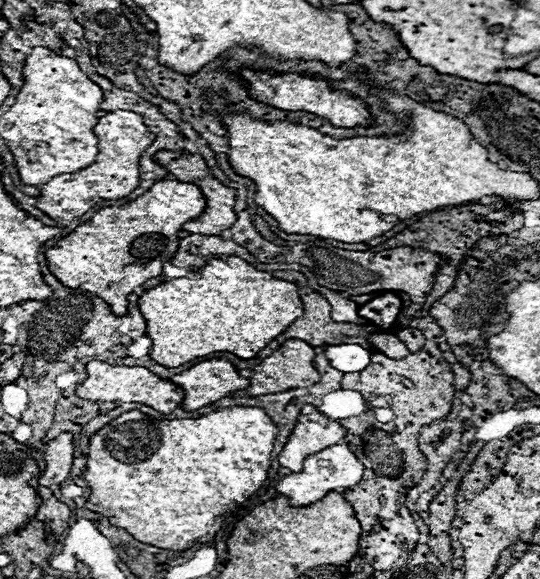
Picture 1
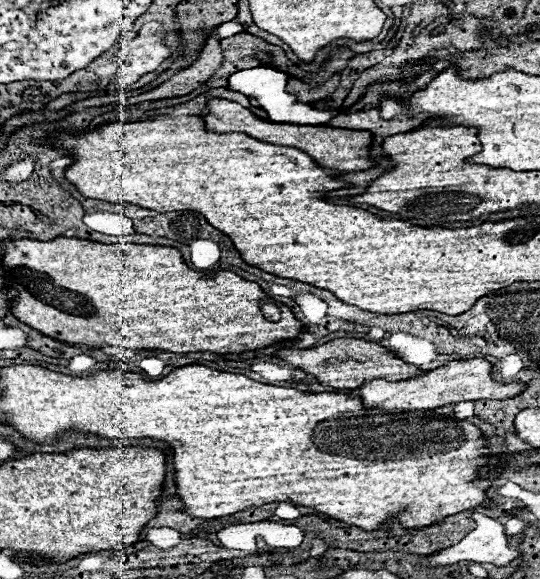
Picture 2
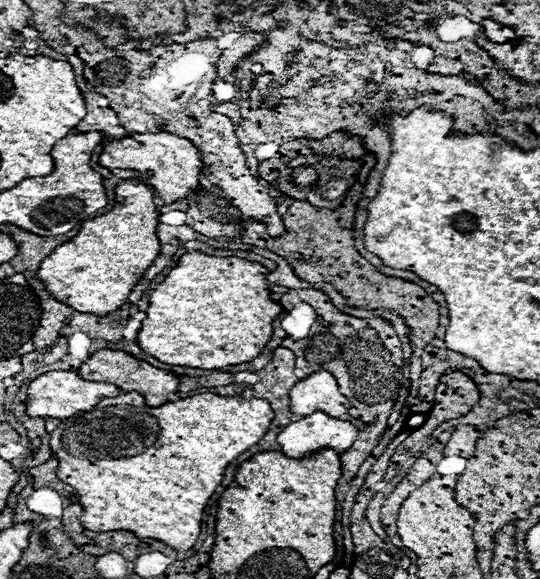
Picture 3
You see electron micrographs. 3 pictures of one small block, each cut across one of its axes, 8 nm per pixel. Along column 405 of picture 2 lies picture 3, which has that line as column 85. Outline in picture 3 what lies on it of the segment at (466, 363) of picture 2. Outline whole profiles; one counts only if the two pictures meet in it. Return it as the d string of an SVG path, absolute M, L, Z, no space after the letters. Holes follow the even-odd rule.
M54 370L54 372L46 372L38 378L34 378L28 384L28 400L26 400L26 414L30 418L54 418L54 420L64 420L74 416L80 410L90 410L94 408L102 398L114 398L120 394L120 388L108 382L88 382L82 380L76 372L68 372L68 370Z

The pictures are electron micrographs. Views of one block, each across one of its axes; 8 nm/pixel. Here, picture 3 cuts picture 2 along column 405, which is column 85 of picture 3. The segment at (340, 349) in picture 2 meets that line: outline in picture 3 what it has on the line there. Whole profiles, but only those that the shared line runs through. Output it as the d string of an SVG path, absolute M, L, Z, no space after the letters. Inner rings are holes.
M102 348L96 350L86 362L82 362L82 366L78 368L80 378L84 380L100 380L100 382L110 382L116 384L120 390L124 392L138 392L140 396L144 396L148 406L160 406L166 404L168 394L174 394L178 388L178 376L160 368L150 366L148 362L142 362L130 354L126 354L124 350L110 350L110 348Z

